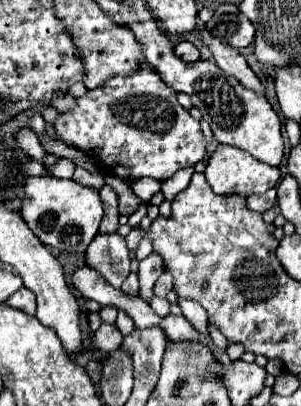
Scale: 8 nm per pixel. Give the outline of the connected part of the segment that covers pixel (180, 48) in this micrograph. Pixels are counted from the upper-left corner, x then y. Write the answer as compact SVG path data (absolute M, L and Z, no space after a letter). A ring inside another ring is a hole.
M180 41L176 47L174 47L174 53L178 55L178 57L182 57L182 61L186 61L186 63L192 63L192 61L198 61L198 49L192 45L192 43L188 43L188 41Z

